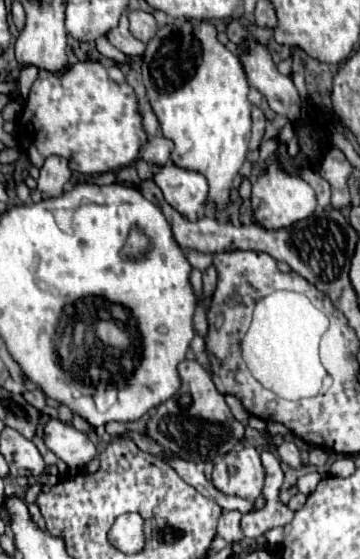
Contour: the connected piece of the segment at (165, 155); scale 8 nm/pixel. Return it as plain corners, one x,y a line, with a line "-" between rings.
151,137
141,153
141,159
145,159
149,165
165,165
169,161
171,151
173,151
173,141
165,137

